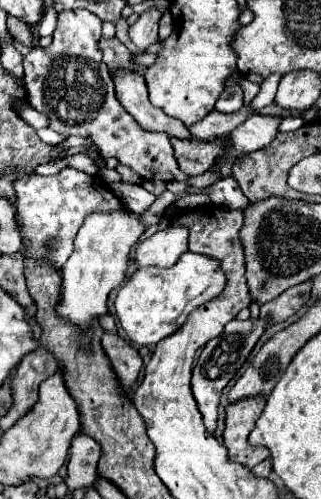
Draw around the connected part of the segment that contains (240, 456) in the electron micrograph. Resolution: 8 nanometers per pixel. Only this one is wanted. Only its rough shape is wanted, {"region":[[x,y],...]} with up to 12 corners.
{"region":[[265,399],[227,405],[223,445],[229,459],[255,467],[265,447],[249,447],[249,433]]}

